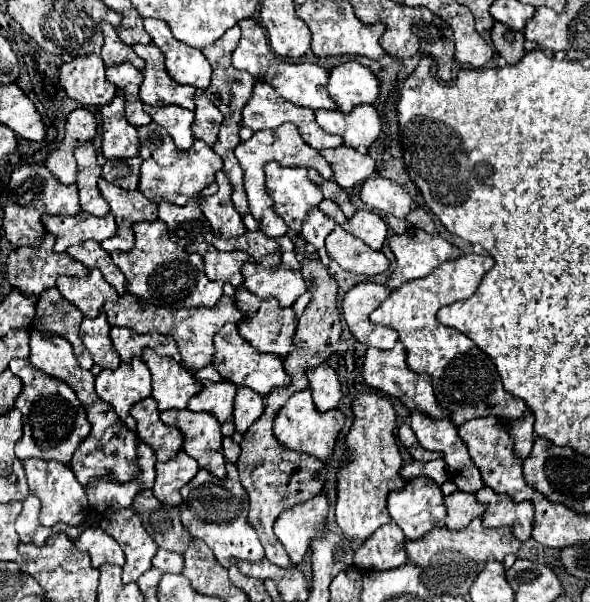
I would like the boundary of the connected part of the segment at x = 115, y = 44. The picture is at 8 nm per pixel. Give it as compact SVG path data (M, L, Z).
M102 21L100 27L102 27L102 33L104 33L102 59L104 59L106 67L112 67L112 65L118 65L118 63L128 61L128 63L132 63L136 69L142 71L142 69L144 69L144 61L134 53L132 47L124 45L124 43L120 41L116 29L114 29L110 23L106 23L106 21Z

